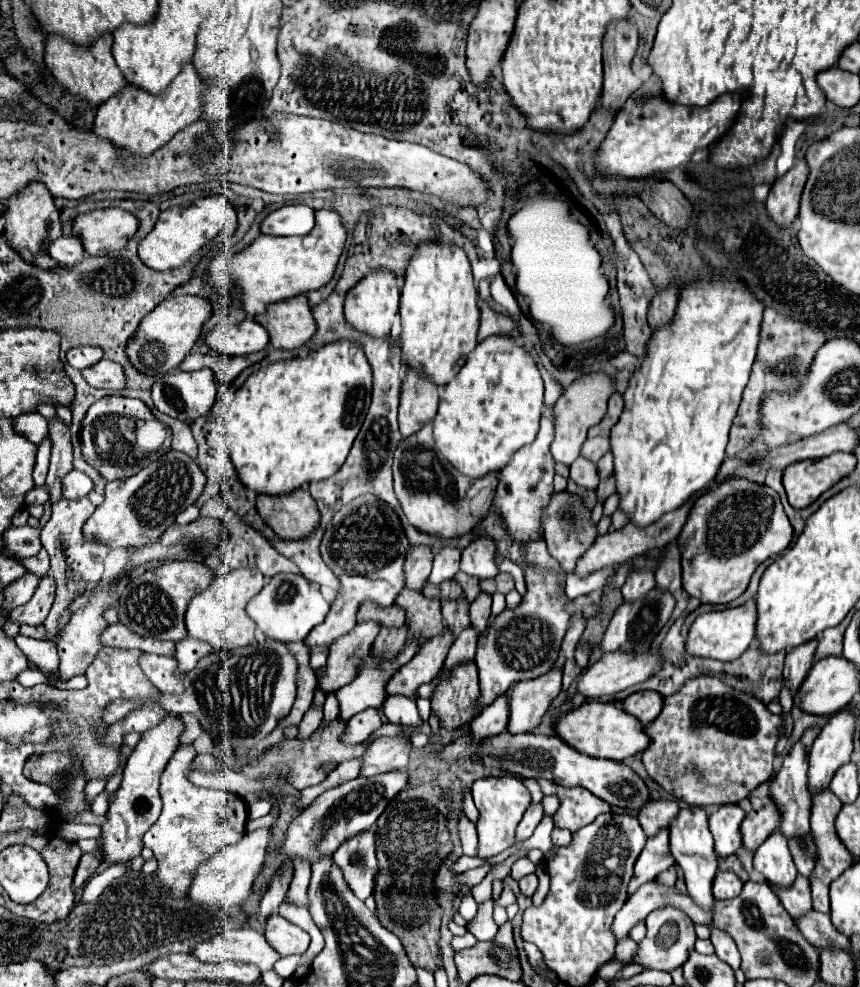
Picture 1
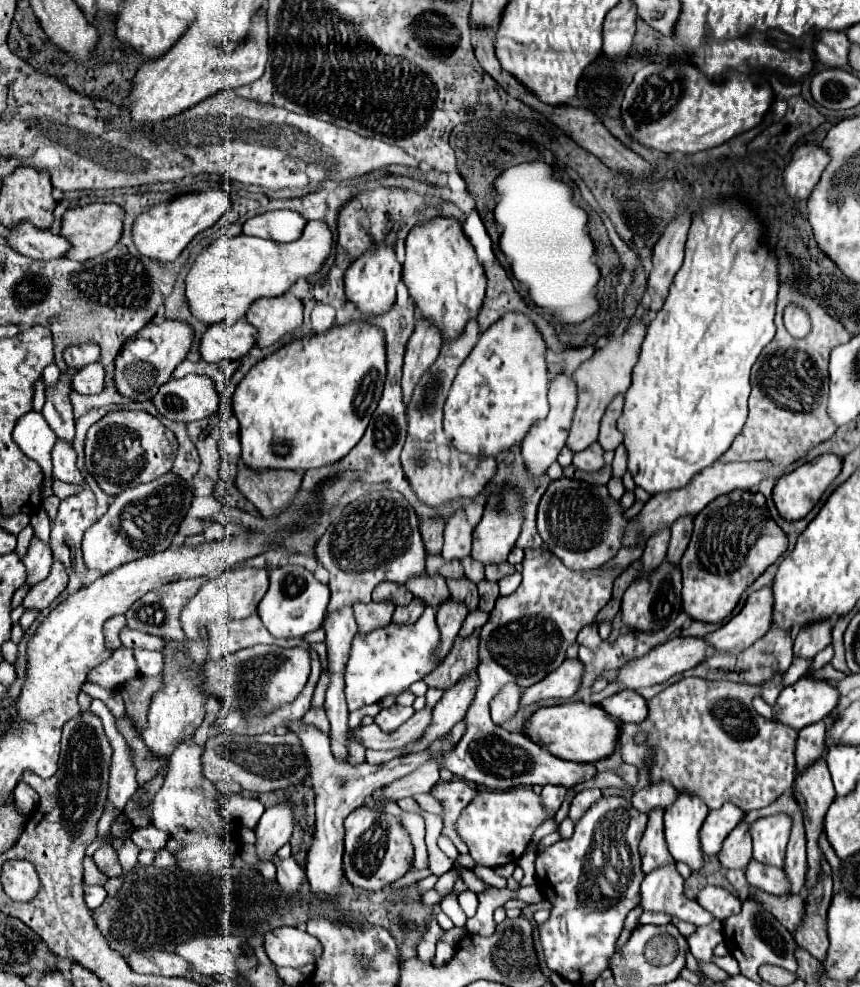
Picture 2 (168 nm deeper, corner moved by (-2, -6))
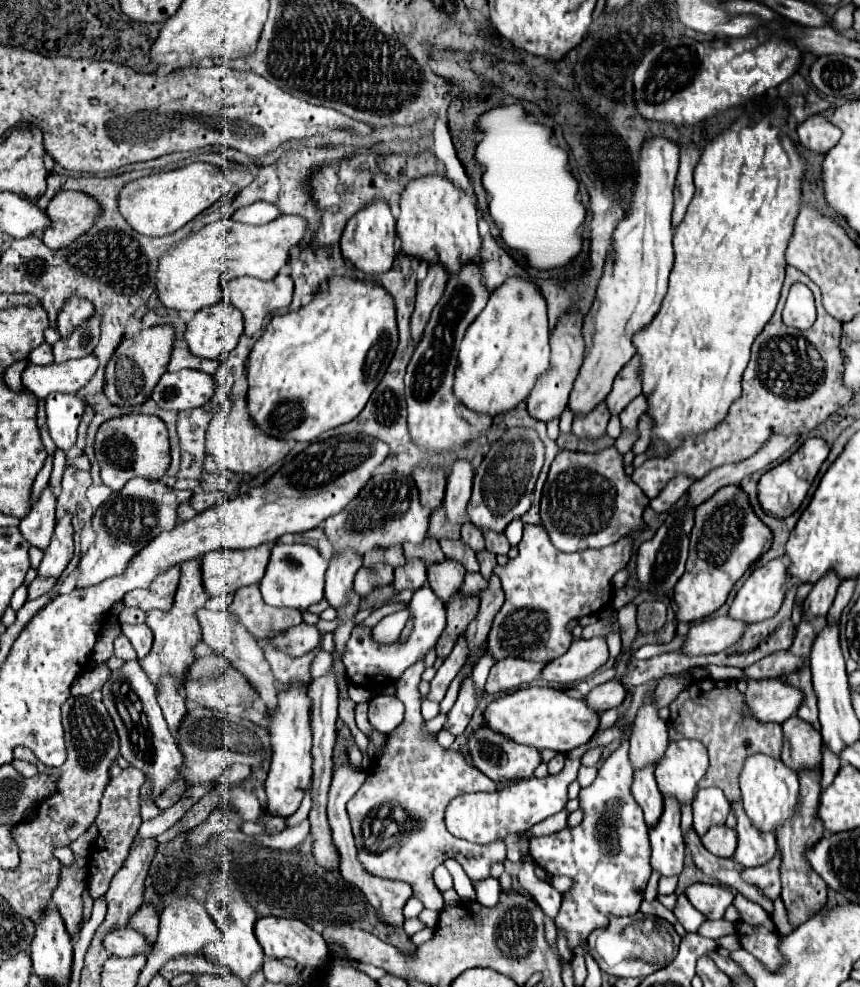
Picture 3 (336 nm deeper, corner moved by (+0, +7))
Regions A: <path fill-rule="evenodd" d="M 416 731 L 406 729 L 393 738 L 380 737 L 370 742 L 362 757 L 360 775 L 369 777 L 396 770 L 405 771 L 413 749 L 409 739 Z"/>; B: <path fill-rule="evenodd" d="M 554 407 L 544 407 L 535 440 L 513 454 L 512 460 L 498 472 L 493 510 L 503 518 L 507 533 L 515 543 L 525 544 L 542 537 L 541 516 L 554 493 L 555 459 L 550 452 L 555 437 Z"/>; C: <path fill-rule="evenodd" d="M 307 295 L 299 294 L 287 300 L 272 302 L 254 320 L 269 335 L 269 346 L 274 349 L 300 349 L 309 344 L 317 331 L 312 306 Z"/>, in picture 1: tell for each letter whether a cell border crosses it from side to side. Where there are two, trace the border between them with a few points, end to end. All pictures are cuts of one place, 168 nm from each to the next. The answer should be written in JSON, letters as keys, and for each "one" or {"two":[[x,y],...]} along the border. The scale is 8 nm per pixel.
{"A":"one","B":"one","C":"one"}

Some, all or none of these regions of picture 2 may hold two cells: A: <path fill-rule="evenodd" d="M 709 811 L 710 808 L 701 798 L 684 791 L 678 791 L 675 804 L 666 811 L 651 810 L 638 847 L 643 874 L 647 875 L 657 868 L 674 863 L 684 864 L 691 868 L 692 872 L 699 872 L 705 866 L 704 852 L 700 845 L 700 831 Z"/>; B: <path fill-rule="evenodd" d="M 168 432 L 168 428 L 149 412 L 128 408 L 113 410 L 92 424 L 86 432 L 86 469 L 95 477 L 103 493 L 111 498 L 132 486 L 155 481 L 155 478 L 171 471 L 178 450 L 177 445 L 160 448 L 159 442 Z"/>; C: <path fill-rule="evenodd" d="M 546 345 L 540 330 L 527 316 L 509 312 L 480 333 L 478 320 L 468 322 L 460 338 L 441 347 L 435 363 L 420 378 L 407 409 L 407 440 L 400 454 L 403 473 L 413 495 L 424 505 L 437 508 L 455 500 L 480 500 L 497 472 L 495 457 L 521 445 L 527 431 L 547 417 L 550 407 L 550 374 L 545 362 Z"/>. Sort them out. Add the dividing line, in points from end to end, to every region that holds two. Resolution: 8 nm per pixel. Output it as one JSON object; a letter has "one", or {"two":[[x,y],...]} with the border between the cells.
{"A":{"two":[[664,811],[663,835],[666,848],[674,862]]},"B":"one","C":{"two":[[480,333],[457,368],[444,401],[441,424],[459,451],[494,457]]}}

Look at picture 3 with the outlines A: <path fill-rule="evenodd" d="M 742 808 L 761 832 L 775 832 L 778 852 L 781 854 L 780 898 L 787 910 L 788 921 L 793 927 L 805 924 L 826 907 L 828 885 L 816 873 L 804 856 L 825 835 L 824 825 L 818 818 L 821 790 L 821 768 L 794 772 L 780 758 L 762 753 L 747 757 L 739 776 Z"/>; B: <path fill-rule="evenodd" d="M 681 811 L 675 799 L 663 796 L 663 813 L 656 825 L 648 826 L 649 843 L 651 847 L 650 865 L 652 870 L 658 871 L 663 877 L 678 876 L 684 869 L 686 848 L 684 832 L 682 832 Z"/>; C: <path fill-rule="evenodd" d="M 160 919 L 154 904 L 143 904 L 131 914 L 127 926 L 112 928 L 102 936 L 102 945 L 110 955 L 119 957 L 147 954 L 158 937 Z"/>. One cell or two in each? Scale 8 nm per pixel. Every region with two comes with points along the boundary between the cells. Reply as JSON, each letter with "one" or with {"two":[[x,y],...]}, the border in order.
{"A":{"two":[[798,772],[799,787],[794,810],[791,817],[782,823],[775,832]]},"B":"one","C":{"two":[[127,926],[134,928],[151,946]]}}

